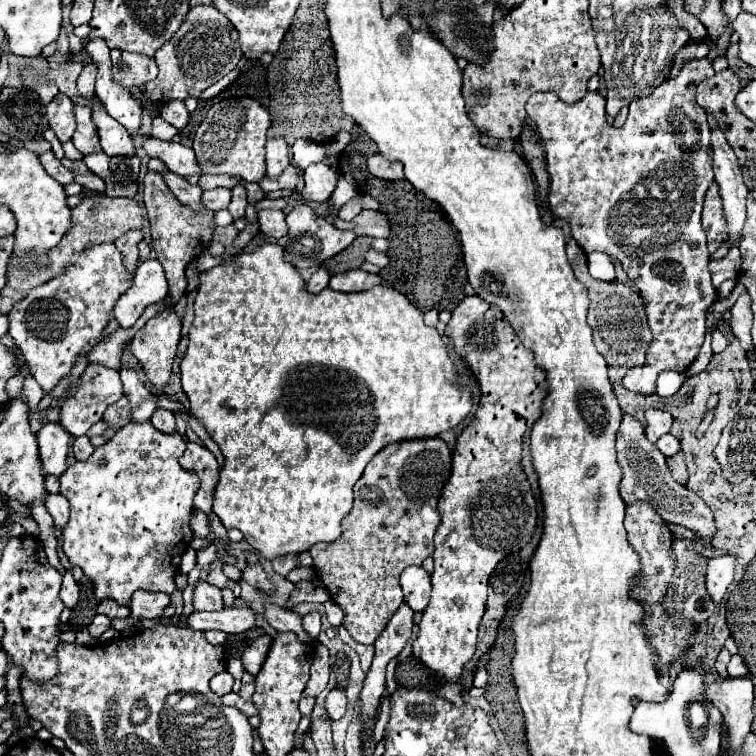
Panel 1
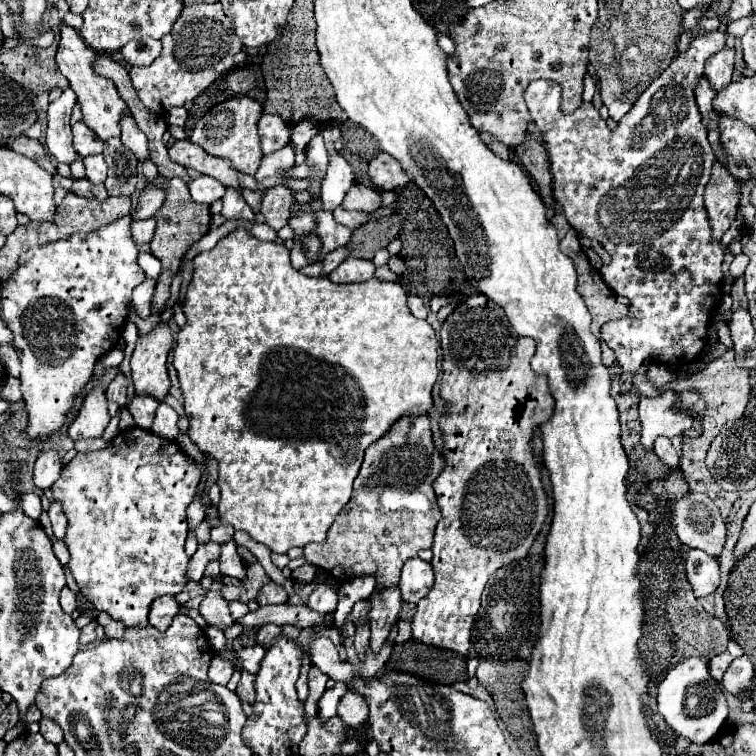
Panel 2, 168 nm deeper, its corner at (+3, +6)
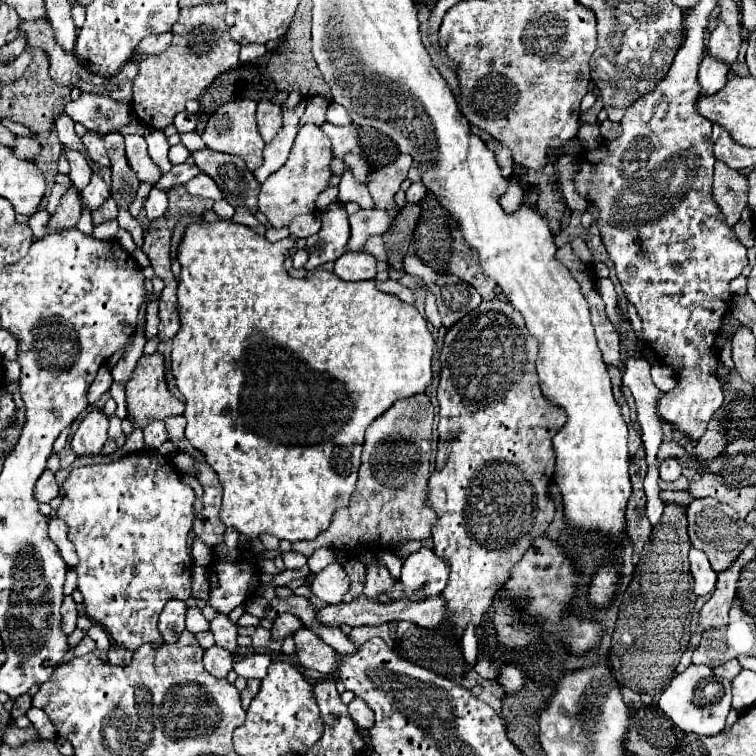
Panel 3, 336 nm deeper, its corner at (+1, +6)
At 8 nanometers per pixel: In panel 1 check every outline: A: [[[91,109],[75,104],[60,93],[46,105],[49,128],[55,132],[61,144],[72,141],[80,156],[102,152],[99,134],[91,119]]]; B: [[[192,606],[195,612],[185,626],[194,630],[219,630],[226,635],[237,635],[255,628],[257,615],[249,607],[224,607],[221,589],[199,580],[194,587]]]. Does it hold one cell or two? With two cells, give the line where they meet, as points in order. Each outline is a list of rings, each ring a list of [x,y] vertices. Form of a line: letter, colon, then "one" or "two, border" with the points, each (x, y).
A: two, border (75, 104), (73, 110), (76, 127), (71, 137), (72, 140)
B: two, border (224, 608), (221, 610), (195, 611)

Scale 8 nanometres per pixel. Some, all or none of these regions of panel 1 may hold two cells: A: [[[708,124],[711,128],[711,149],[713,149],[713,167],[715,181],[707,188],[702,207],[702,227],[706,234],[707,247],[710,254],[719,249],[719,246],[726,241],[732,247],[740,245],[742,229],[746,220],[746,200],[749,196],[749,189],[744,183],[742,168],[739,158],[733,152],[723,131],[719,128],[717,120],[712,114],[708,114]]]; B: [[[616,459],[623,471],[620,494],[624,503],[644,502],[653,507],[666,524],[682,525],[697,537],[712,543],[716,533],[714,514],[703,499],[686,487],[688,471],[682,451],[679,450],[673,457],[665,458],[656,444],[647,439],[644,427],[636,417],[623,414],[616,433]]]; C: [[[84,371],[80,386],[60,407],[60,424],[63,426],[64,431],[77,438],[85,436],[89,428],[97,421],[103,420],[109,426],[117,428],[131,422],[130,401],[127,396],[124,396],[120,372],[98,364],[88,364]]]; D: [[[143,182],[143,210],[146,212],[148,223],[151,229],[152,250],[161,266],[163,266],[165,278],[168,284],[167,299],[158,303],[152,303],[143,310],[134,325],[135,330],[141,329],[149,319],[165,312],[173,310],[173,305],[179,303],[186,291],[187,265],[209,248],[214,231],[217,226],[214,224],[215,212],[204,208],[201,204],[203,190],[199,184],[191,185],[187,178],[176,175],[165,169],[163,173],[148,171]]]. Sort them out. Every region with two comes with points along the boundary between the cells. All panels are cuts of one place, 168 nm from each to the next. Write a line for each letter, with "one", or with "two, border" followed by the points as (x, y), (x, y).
A: two, border (715, 180), (719, 187), (722, 211), (727, 224), (726, 240)
B: two, border (666, 458), (665, 464), (671, 477), (676, 482), (685, 486)
C: two, border (123, 396), (104, 410), (103, 419)
D: two, border (162, 173), (164, 183), (180, 202), (195, 209), (204, 209)

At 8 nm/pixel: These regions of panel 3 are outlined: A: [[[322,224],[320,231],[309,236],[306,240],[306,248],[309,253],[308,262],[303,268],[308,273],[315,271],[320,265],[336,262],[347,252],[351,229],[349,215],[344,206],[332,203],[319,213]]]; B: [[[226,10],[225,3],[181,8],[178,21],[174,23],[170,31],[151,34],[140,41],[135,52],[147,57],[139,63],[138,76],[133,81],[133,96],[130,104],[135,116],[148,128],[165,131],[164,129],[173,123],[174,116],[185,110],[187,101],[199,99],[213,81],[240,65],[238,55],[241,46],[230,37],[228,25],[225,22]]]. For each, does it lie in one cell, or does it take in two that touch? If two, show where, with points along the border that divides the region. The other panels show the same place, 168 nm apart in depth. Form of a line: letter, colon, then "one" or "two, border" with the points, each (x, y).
A: one
B: two, border (171, 29), (172, 37), (167, 47), (161, 52), (147, 56)

